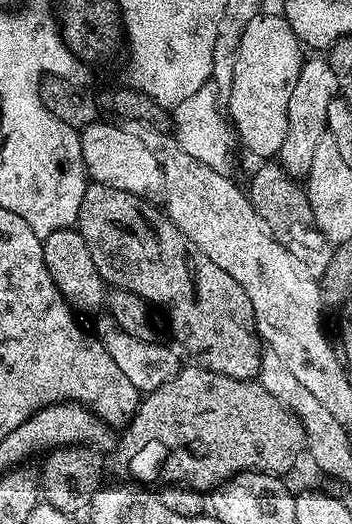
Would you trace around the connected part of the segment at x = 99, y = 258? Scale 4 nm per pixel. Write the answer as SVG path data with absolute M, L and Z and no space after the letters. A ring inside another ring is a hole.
M91 182L85 190L85 198L81 198L77 231L85 238L103 281L111 288L124 288L137 294L156 309L163 308L171 323L172 334L179 339L178 347L184 353L187 351L196 365L238 380L258 377L265 348L255 329L253 302L249 302L249 294L245 294L245 290L241 290L241 286L229 278L217 262L205 258L205 254L201 254L201 250L197 250L197 246L189 242L186 234L160 209L158 212L144 197Z

